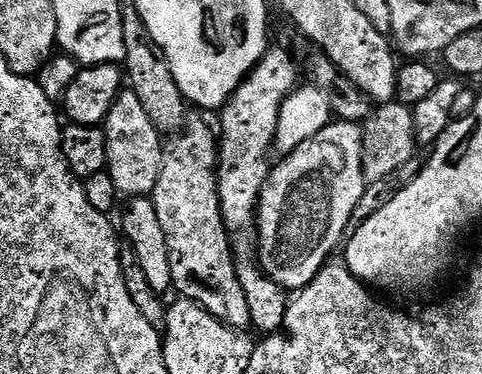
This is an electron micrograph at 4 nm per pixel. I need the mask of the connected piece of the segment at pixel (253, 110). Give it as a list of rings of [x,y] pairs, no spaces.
[[[275,48],[268,49],[267,53],[264,54],[263,59],[251,69],[250,74],[247,78],[235,89],[231,99],[223,105],[221,113],[218,115],[219,126],[217,125],[218,133],[221,137],[218,139],[217,145],[219,147],[219,164],[217,167],[217,173],[219,176],[219,203],[221,204],[221,212],[223,213],[223,223],[227,229],[228,234],[231,235],[231,248],[235,256],[235,267],[237,268],[237,276],[241,280],[241,288],[245,288],[245,300],[249,304],[249,316],[251,317],[251,326],[254,329],[260,330],[260,335],[266,336],[268,334],[278,334],[282,331],[283,325],[285,324],[285,316],[287,315],[287,303],[289,301],[288,291],[283,290],[278,286],[277,283],[268,274],[263,271],[256,262],[257,254],[257,207],[259,205],[259,194],[263,190],[263,186],[267,183],[268,176],[271,175],[273,166],[272,163],[267,163],[267,157],[270,156],[271,150],[275,146],[275,133],[277,132],[277,124],[279,123],[279,113],[283,107],[283,102],[286,98],[293,93],[296,88],[300,85],[301,79],[299,79],[299,70],[295,67],[295,62],[291,59],[291,54],[287,50],[275,50]]]

